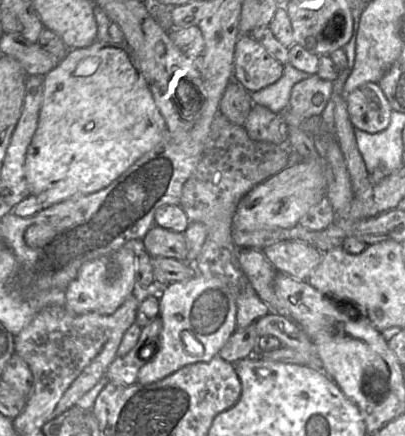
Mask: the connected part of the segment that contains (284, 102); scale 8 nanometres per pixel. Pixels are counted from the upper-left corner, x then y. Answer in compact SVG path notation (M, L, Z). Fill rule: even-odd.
M290 63L284 65L282 76L273 84L249 92L253 104L264 106L276 114L283 113L289 104L292 87L310 76Z

